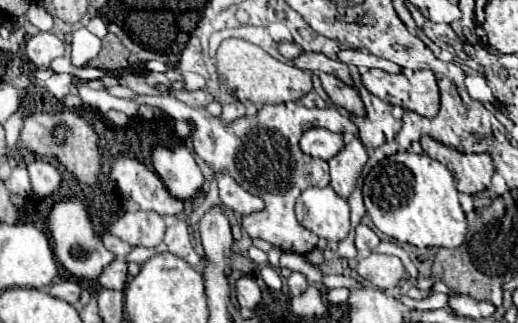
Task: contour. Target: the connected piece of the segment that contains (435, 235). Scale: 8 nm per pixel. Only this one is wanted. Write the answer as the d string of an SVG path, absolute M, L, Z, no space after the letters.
M398 152L384 158L364 178L362 194L374 226L398 242L408 242L418 248L456 248L466 238L468 222L458 202L454 176L446 166L428 154Z

